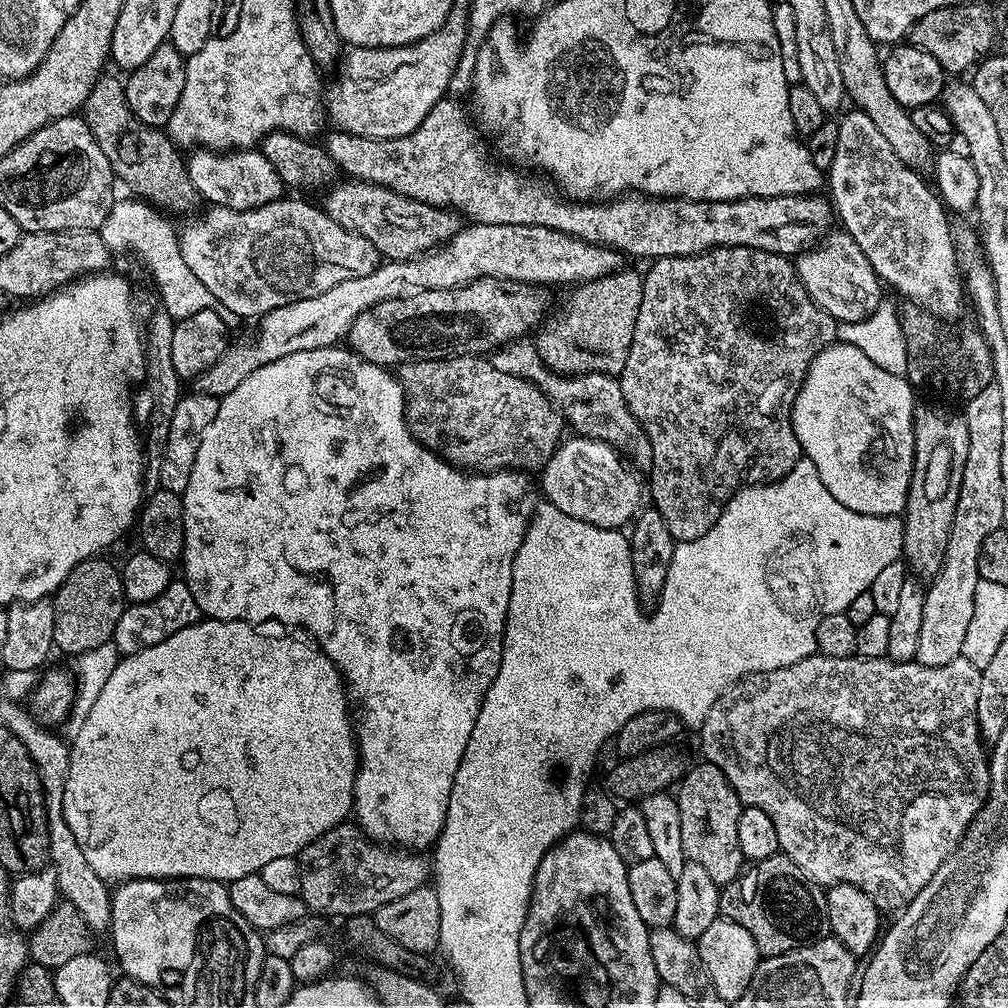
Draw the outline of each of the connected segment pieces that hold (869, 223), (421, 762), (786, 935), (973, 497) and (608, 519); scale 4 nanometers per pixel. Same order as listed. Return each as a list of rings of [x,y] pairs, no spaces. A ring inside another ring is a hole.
[[[852,108],[851,111],[838,122],[838,141],[837,152],[834,154],[834,161],[831,162],[831,166],[828,171],[828,178],[830,178],[830,200],[833,204],[837,219],[843,224],[843,229],[854,238],[858,246],[861,247],[862,252],[866,254],[867,260],[874,268],[876,275],[880,277],[881,281],[888,285],[890,284],[896,291],[900,292],[907,301],[917,304],[923,311],[934,315],[941,321],[952,320],[958,317],[962,312],[962,304],[966,302],[966,291],[963,285],[963,277],[959,270],[959,264],[956,260],[956,248],[953,245],[952,238],[952,222],[949,222],[949,213],[943,205],[943,201],[939,195],[919,177],[920,174],[909,167],[908,164],[901,161],[898,158],[898,154],[894,153],[894,150],[890,147],[890,142],[887,141],[881,133],[879,133],[878,126],[871,121],[870,116],[864,111]]]
[[[344,346],[298,350],[298,354],[286,354],[286,358],[278,358],[274,362],[263,364],[258,370],[249,374],[245,380],[238,382],[238,386],[234,386],[234,390],[230,390],[230,394],[223,396],[218,406],[218,414],[214,414],[214,422],[210,422],[210,426],[206,426],[206,434],[202,434],[202,443],[198,445],[198,458],[194,458],[194,470],[190,473],[190,482],[182,493],[185,518],[182,578],[190,586],[190,592],[194,594],[194,602],[198,602],[201,613],[209,620],[244,620],[247,624],[275,622],[287,624],[293,628],[303,628],[304,631],[311,632],[316,637],[316,641],[320,643],[320,649],[336,663],[336,668],[342,673],[355,707],[356,704],[360,707],[360,716],[358,712],[358,763],[356,765],[354,798],[352,799],[355,823],[370,840],[409,850],[428,850],[435,845],[436,839],[440,837],[440,831],[444,828],[446,806],[454,784],[454,774],[458,774],[462,754],[466,754],[466,742],[470,742],[474,722],[478,722],[478,710],[482,710],[486,690],[490,690],[490,686],[498,674],[498,666],[502,662],[504,623],[508,617],[510,590],[512,589],[512,567],[538,503],[538,484],[537,481],[536,484],[532,481],[533,477],[529,473],[519,470],[477,474],[471,470],[457,468],[436,455],[435,452],[430,451],[426,446],[419,444],[408,428],[408,419],[404,417],[404,391],[400,381],[393,373],[391,376],[388,372],[391,371],[387,367],[363,360],[362,357]]]
[[[783,854],[762,858],[756,863],[749,863],[731,884],[723,885],[720,894],[720,911],[729,920],[744,926],[753,935],[761,957],[781,956],[819,940],[829,931],[828,897],[819,884],[810,883],[802,869]]]
[[[995,382],[967,401],[962,415],[970,430],[970,450],[966,450],[966,466],[962,470],[962,490],[958,494],[958,510],[954,510],[954,526],[946,544],[942,570],[927,585],[922,610],[922,635],[918,638],[915,663],[922,666],[946,666],[962,655],[962,642],[970,618],[974,618],[974,592],[981,580],[978,554],[982,542],[1001,528],[1002,506],[1002,390]]]
[[[585,436],[571,439],[565,439],[543,466],[543,499],[578,522],[590,522],[593,530],[620,530],[631,525],[642,504],[637,473],[606,442]]]

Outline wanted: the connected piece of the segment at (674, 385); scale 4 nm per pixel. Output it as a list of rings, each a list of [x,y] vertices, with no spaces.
[[[711,248],[709,252],[699,252],[693,256],[661,256],[653,259],[651,264],[652,269],[643,273],[642,306],[638,310],[638,322],[634,326],[634,342],[626,358],[626,366],[621,370],[618,379],[622,394],[626,398],[626,406],[630,406],[630,414],[638,418],[650,442],[651,503],[670,504],[670,490],[688,490],[688,482],[706,482],[694,484],[694,498],[672,498],[672,508],[661,510],[661,516],[669,526],[675,543],[693,543],[709,534],[714,522],[723,512],[724,505],[735,492],[745,486],[781,480],[796,465],[797,460],[801,459],[800,443],[792,429],[792,402],[796,399],[796,391],[806,378],[812,359],[828,345],[837,343],[838,324],[830,314],[823,312],[812,301],[810,294],[796,276],[795,263],[787,256],[757,248]]]

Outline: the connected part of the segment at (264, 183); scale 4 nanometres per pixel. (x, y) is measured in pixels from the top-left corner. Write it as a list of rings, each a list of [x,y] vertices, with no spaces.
[[[202,148],[193,151],[186,160],[190,180],[194,182],[197,195],[204,201],[209,200],[209,205],[230,210],[254,210],[258,206],[266,206],[270,202],[281,199],[285,195],[286,185],[284,180],[270,166],[270,162],[259,150],[213,150]]]

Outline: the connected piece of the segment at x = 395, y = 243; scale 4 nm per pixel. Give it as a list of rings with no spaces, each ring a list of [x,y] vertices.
[[[348,178],[343,182],[345,184],[333,183],[323,193],[324,213],[334,218],[338,226],[366,238],[380,251],[381,257],[388,260],[408,260],[433,251],[447,244],[462,227],[461,217],[447,208],[406,198],[406,194],[398,194],[377,184],[367,184],[364,180]]]

